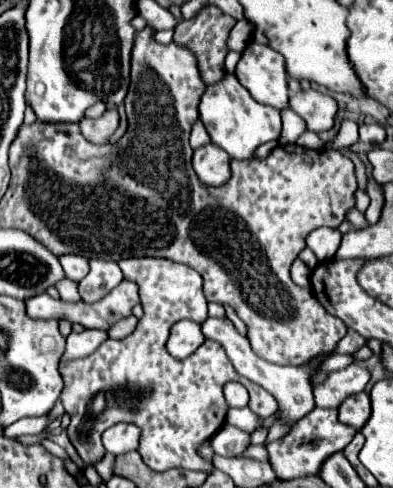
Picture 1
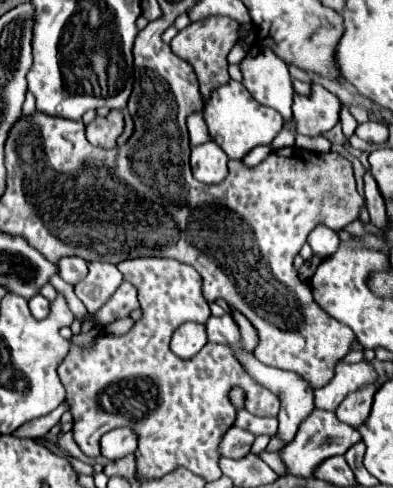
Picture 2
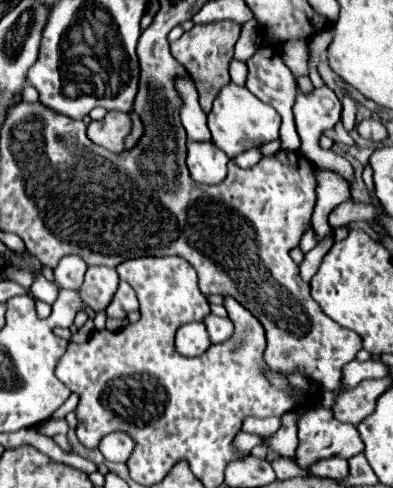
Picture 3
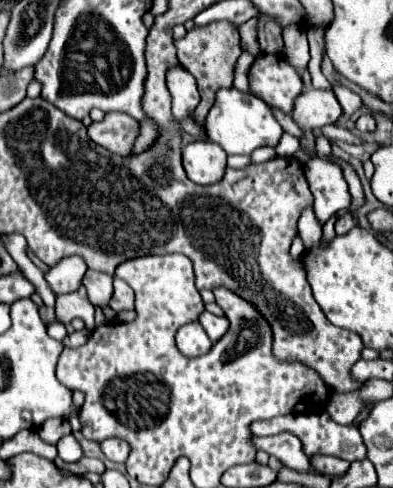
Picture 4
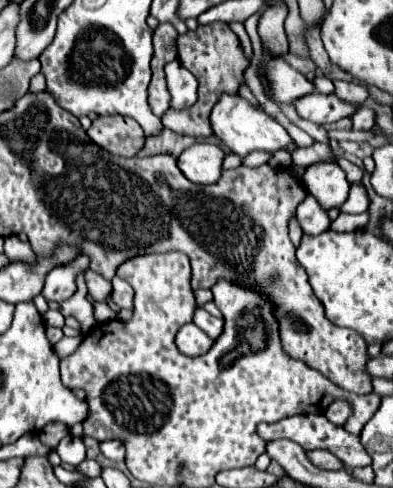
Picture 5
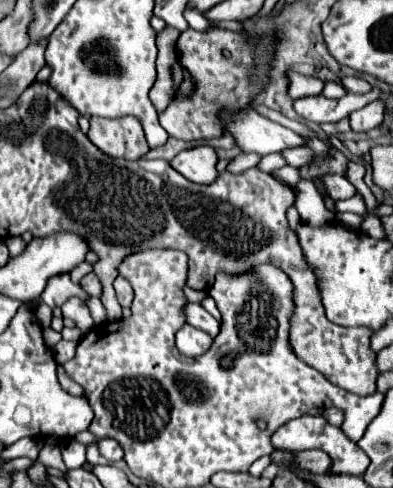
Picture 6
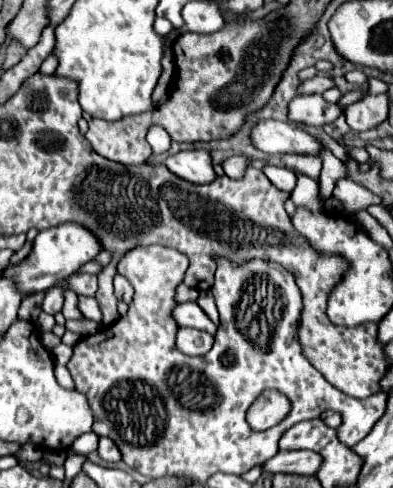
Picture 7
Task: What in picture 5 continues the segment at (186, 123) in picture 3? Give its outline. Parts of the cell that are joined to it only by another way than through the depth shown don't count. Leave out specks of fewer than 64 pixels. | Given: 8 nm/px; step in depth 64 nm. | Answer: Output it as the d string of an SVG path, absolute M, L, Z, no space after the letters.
M174 60L166 66L166 78L168 78L168 90L172 94L172 104L170 104L172 108L182 110L196 102L198 80L178 60Z

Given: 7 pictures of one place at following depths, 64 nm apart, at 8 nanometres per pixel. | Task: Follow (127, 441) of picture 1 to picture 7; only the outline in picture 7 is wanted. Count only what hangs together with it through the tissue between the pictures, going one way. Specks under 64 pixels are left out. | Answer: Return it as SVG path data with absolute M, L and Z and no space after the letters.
M100 438L100 442L98 442L98 456L104 462L118 462L122 458L120 450L116 448L116 444L110 438Z

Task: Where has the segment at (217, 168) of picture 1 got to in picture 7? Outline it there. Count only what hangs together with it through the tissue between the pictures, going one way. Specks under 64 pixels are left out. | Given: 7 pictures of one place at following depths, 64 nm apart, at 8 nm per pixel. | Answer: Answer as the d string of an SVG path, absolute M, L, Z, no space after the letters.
M184 150L164 160L164 166L178 178L192 184L208 184L216 178L210 154L206 150Z

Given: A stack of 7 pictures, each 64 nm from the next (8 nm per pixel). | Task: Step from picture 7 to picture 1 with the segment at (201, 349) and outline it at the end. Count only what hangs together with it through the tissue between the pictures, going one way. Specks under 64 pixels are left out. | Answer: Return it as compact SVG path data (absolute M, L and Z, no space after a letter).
M180 320L178 324L172 326L170 338L168 338L168 352L174 358L188 358L196 348L204 342L204 334L200 330L200 324L190 322L190 320Z

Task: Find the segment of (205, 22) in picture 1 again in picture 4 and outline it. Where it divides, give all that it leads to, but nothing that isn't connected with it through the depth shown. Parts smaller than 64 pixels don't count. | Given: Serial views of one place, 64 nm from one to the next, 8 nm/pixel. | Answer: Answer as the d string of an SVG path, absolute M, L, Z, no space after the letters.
M212 22L208 26L196 26L184 38L176 40L176 48L178 48L180 66L184 66L198 82L198 92L200 92L202 100L196 106L192 116L194 116L196 124L204 126L206 114L216 100L216 92L220 88L232 86L232 82L234 82L234 68L236 68L236 60L240 56L238 28L230 22Z

